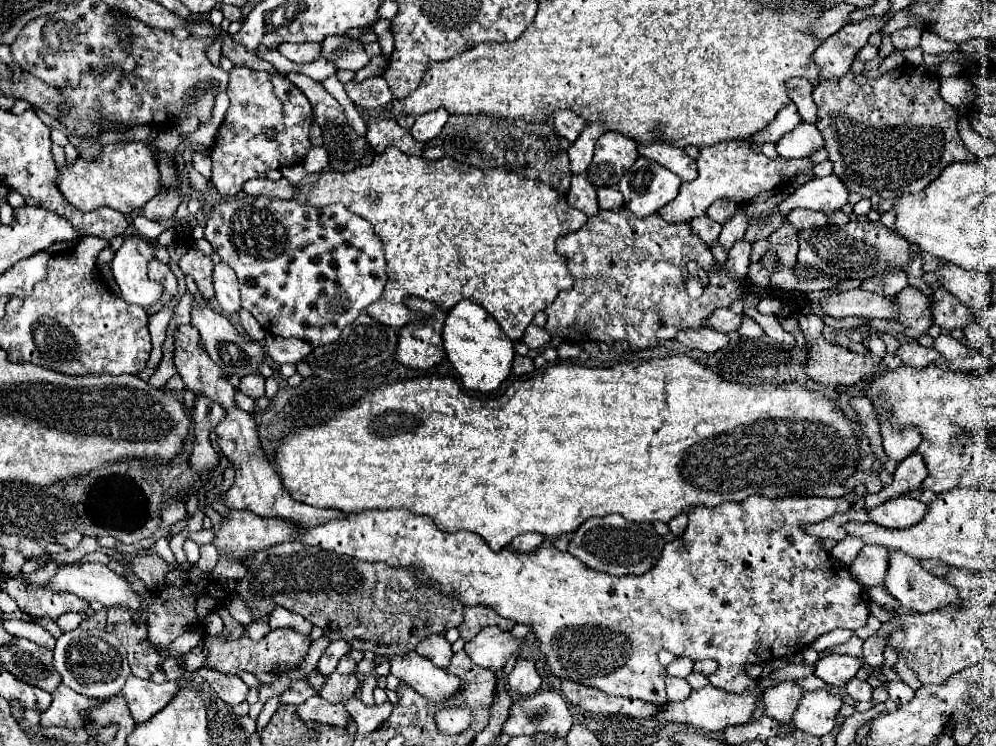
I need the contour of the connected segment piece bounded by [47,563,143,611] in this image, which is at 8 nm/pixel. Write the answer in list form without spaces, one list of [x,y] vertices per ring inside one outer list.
[[[73,563],[59,567],[53,579],[47,583],[47,587],[55,593],[73,593],[85,601],[99,601],[105,607],[129,607],[129,609],[141,609],[143,599],[131,591],[129,583],[115,571],[111,571],[107,565],[101,563]]]

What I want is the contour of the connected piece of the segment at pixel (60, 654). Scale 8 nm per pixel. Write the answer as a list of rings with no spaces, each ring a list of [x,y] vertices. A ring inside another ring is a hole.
[[[75,629],[63,633],[53,649],[53,665],[63,677],[63,685],[91,699],[107,699],[119,695],[131,675],[125,647],[113,633],[107,631]]]

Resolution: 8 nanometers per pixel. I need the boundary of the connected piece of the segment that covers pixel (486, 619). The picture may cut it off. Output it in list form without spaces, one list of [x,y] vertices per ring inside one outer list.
[[[473,605],[473,607],[465,607],[465,619],[457,629],[461,633],[461,639],[471,641],[487,625],[495,625],[503,631],[511,631],[515,627],[515,621],[503,619],[497,611],[493,611],[487,605]]]

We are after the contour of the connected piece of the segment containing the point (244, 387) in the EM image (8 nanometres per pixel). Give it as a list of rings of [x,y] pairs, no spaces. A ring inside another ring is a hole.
[[[251,373],[251,375],[247,375],[247,377],[241,379],[239,389],[241,389],[245,395],[249,395],[249,397],[259,399],[259,397],[265,393],[265,377],[259,375],[259,373]]]

